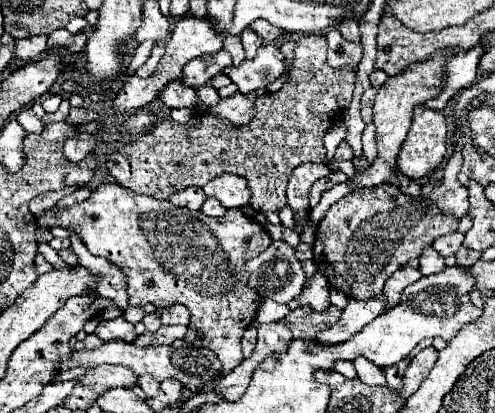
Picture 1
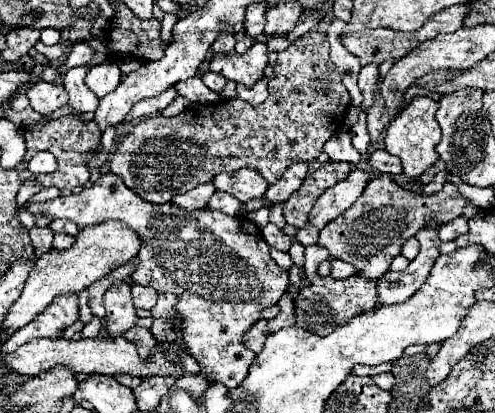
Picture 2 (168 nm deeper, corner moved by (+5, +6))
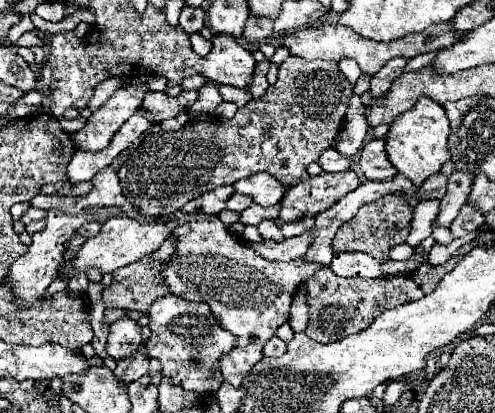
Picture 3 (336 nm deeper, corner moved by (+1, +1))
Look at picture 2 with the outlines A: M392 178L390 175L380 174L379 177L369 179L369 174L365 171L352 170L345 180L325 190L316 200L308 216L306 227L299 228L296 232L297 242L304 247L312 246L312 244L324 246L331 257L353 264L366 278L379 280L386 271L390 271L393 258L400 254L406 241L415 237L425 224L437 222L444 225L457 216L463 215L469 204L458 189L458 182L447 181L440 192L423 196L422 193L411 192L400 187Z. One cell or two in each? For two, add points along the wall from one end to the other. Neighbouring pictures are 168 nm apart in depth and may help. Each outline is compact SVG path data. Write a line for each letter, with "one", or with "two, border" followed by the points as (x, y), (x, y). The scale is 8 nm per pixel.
A: two, border (369, 179), (360, 195), (319, 233), (316, 240), (317, 243)

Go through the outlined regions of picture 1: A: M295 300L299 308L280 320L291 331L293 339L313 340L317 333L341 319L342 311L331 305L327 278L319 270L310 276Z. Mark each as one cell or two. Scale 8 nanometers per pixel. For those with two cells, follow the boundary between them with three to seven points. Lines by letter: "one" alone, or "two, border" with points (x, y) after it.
A: two, border (300, 305), (306, 305), (315, 311), (324, 311), (331, 305)

